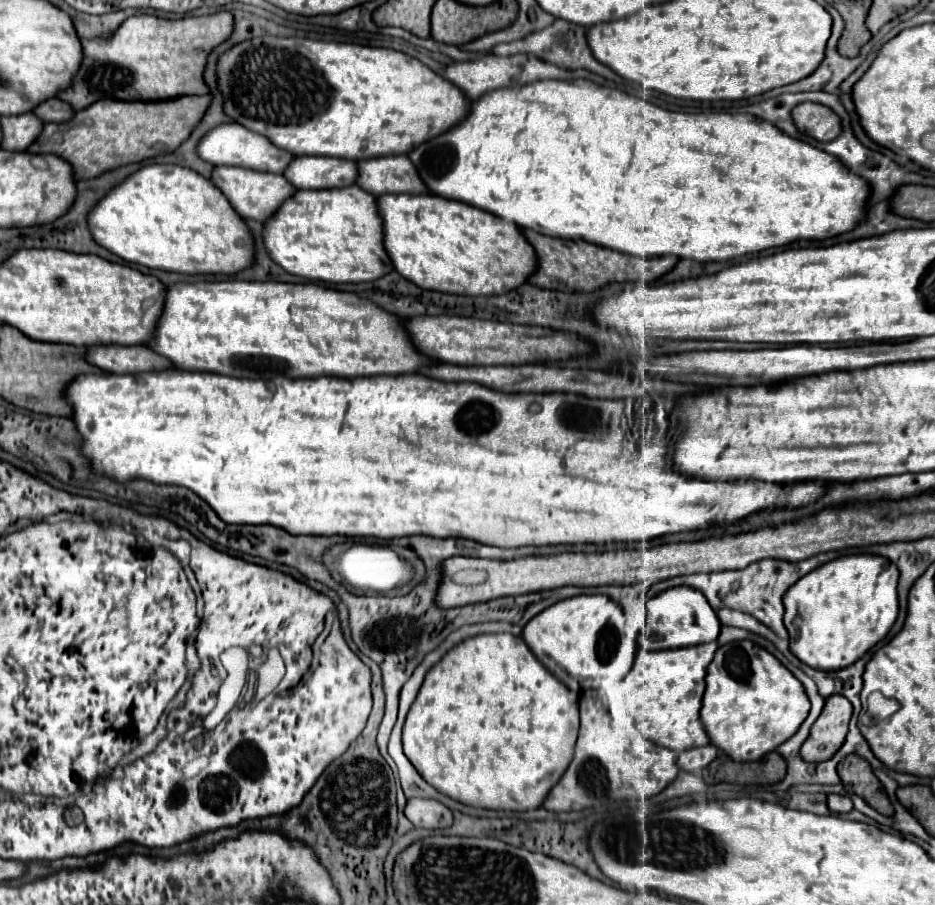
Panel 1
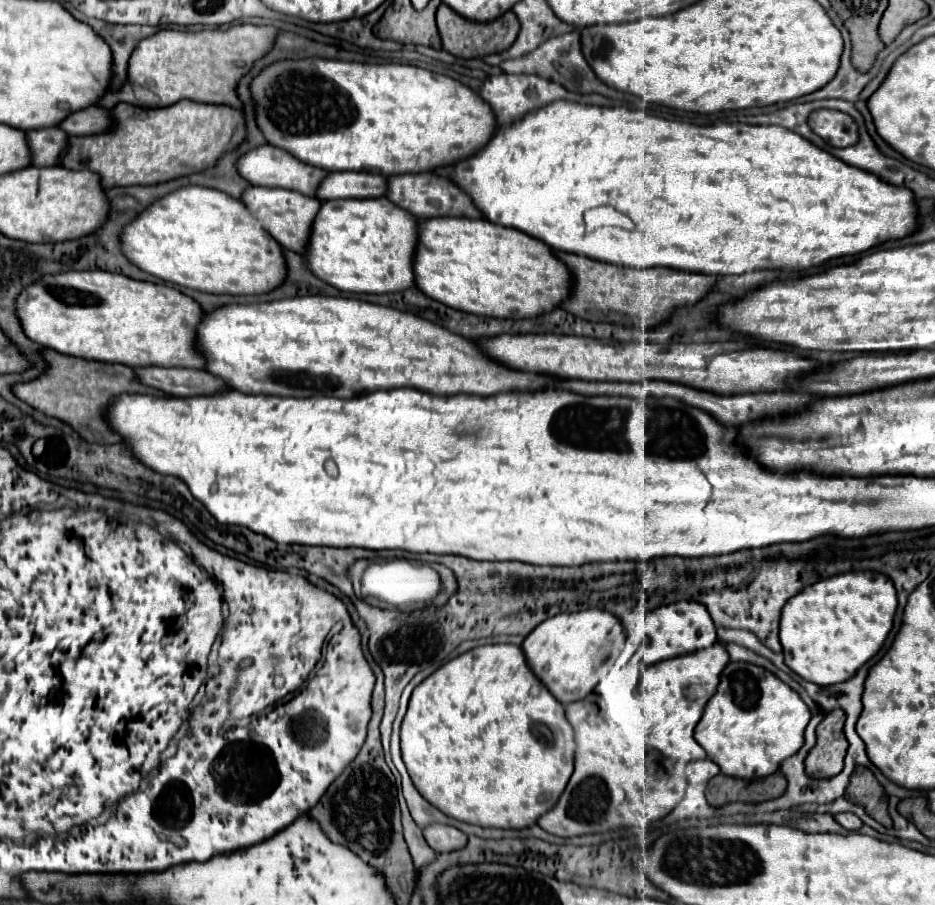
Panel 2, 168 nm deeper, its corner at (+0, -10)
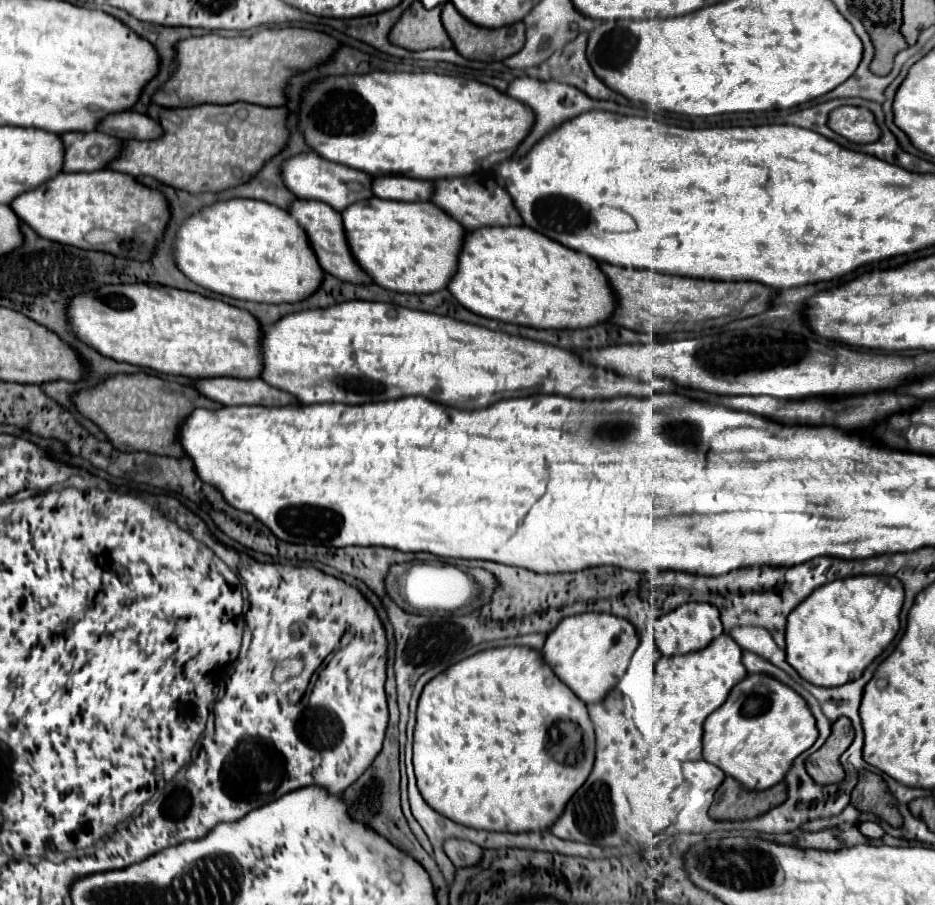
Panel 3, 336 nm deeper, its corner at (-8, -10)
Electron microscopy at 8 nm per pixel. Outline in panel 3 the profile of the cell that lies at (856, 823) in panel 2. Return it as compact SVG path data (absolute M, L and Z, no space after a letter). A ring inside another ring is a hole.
M862 822L858 828L866 838L882 838L884 836L884 830L876 822Z

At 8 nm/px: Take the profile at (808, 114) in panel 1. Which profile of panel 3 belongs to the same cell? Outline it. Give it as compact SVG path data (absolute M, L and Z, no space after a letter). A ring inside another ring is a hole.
M840 106L830 114L830 128L856 144L876 142L880 138L880 128L874 114L868 108L858 106Z

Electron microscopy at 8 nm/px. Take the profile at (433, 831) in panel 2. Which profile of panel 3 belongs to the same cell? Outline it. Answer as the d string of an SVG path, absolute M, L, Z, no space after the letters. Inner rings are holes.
M454 838L446 840L444 852L448 854L448 858L456 868L470 868L482 860L482 848L466 840L454 840Z

